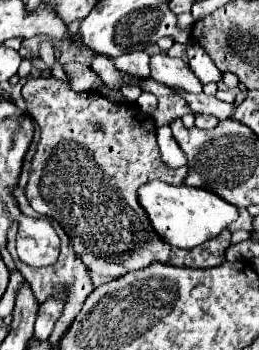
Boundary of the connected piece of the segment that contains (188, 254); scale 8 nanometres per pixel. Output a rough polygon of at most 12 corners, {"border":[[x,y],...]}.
{"border":[[23,86],[41,128],[25,194],[91,274],[213,268],[153,232],[137,190],[183,184],[139,106]]}

